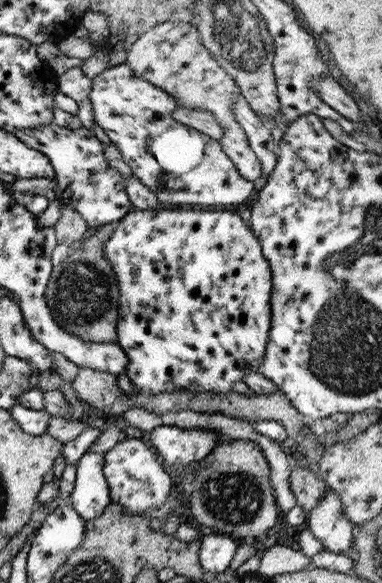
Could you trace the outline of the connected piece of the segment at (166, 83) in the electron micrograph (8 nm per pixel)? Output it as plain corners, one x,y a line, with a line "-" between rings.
164,22
147,29
130,44
125,63
137,78
148,81
173,97
177,107
209,110
223,128
223,135
218,142
223,153
233,162
237,173
250,182
260,176
259,160
249,149
245,133
231,113
234,95
240,95
238,87
201,44
197,29
192,23

